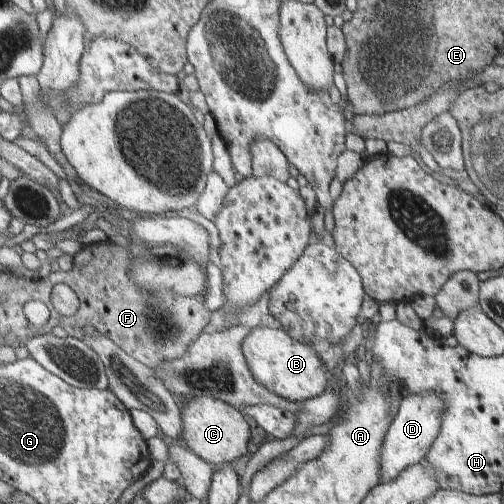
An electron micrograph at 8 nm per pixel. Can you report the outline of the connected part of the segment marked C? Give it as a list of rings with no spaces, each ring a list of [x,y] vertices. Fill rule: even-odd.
[[[189,397],[181,408],[184,420],[184,433],[181,442],[188,446],[195,454],[212,465],[227,466],[237,458],[245,456],[251,450],[251,426],[245,420],[242,411],[232,404],[215,397]]]

